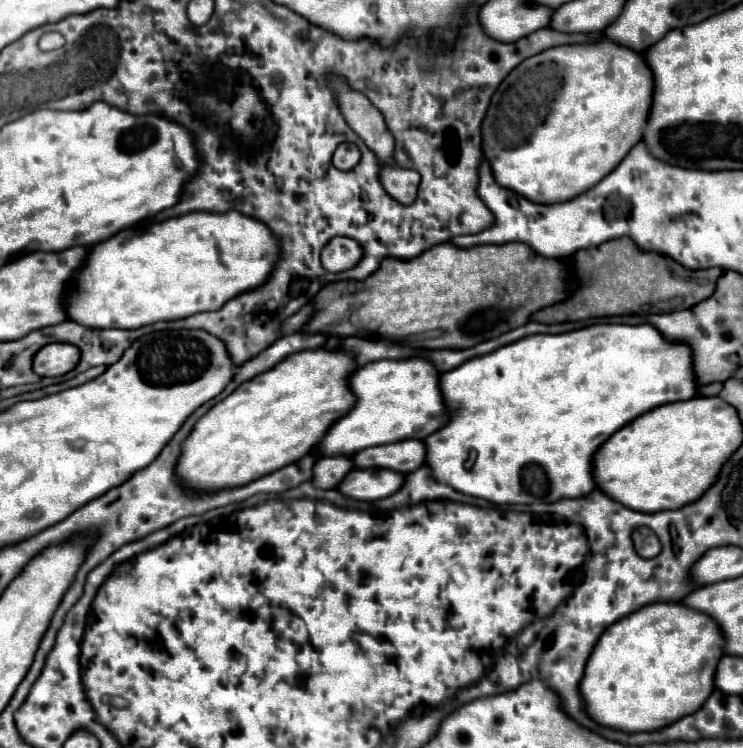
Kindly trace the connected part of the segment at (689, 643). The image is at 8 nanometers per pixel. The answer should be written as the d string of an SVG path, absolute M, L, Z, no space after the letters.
M678 602L652 604L612 624L586 662L582 690L584 712L604 728L650 732L692 714L714 690L714 670L722 658L718 626Z

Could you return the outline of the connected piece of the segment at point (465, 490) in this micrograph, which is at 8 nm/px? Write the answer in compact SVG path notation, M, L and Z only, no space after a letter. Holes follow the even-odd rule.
M592 324L592 326L578 328L574 332L564 332L564 334L526 336L526 338L512 342L512 344L506 344L490 354L466 360L458 368L440 374L440 392L444 396L444 406L446 406L450 418L444 428L440 428L434 434L424 438L426 466L430 468L430 476L436 482L448 484L450 488L454 488L462 494L484 498L492 504L534 504L534 502L556 502L560 498L580 498L580 496L588 494L590 490L594 490L592 456L604 440L608 440L616 430L620 430L622 426L626 426L628 422L638 418L640 414L652 410L654 406L678 402L678 400L688 400L688 398L696 396L698 384L694 382L694 376L690 370L692 370L692 356L690 356L690 350L686 348L686 344L680 346L680 344L666 342L662 338L662 334L658 334L658 330L654 330L654 326L650 326L650 324L642 324L642 326ZM468 450L476 450L476 462L470 470L464 468L464 460L468 458Z

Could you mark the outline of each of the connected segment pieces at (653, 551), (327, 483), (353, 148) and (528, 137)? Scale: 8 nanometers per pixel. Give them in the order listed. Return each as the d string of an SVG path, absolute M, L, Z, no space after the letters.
M638 528L632 534L634 548L642 558L654 558L660 554L660 540L650 528Z
M348 456L320 458L318 466L314 466L314 486L330 490L340 484L340 480L352 470L352 460Z
M340 144L336 150L334 150L334 156L332 156L332 162L334 162L334 166L336 168L340 168L340 170L350 170L350 168L354 168L356 164L358 164L358 160L360 160L360 150L358 150L358 146L356 144Z
M602 38L598 44L572 44L572 46L548 48L542 54L536 54L534 58L526 58L526 62L516 66L494 92L486 116L482 120L482 156L488 160L492 174L500 186L508 190L512 188L516 194L524 194L524 198L536 204L558 204L564 200L572 200L574 196L598 184L628 154L628 150L640 142L650 104L652 104L652 74L644 64L642 54L634 50L626 50L624 46L616 46L606 38Z

